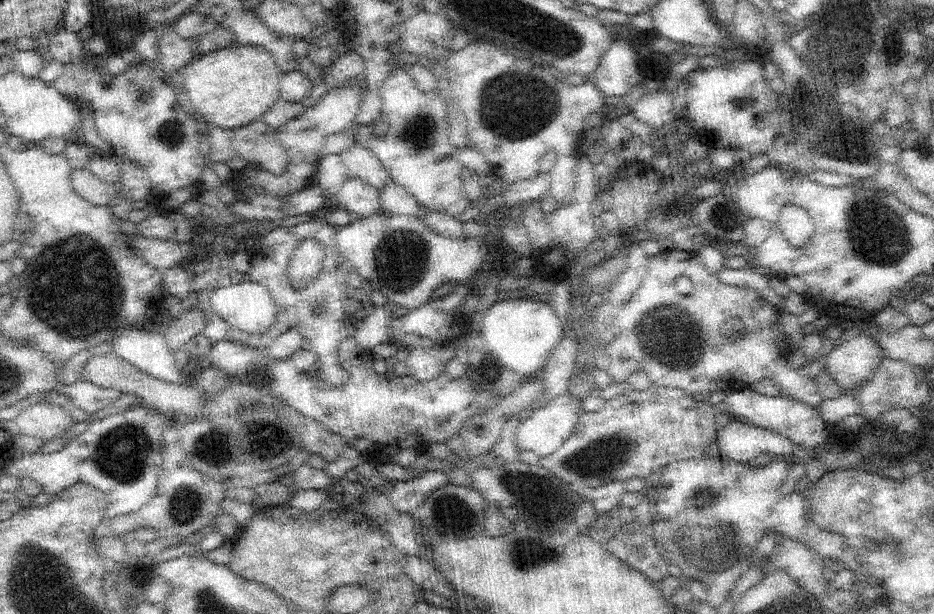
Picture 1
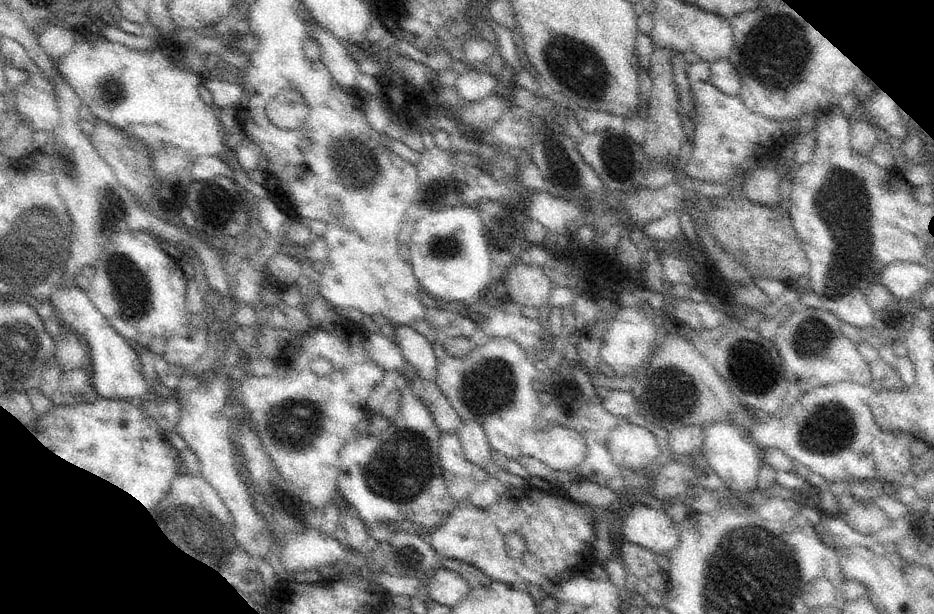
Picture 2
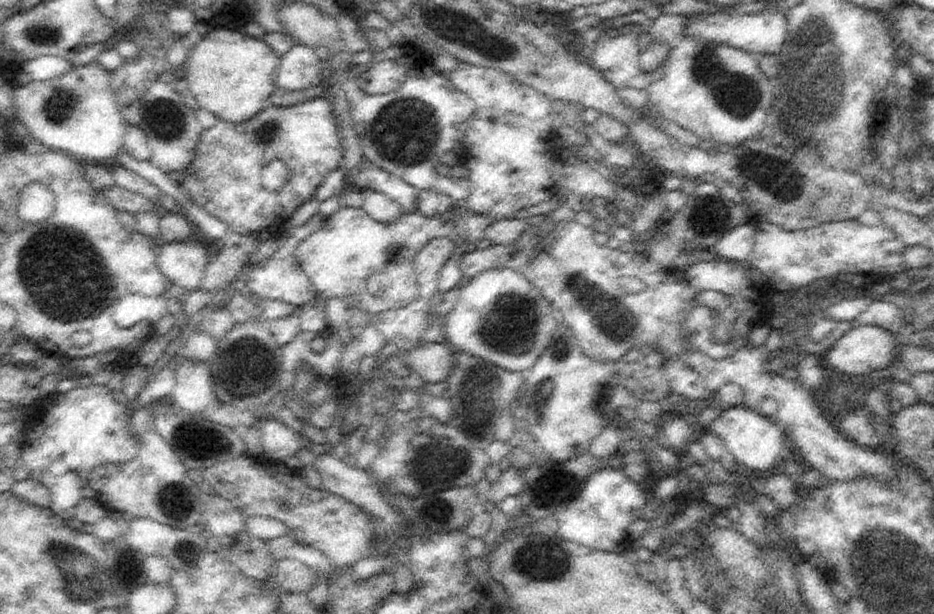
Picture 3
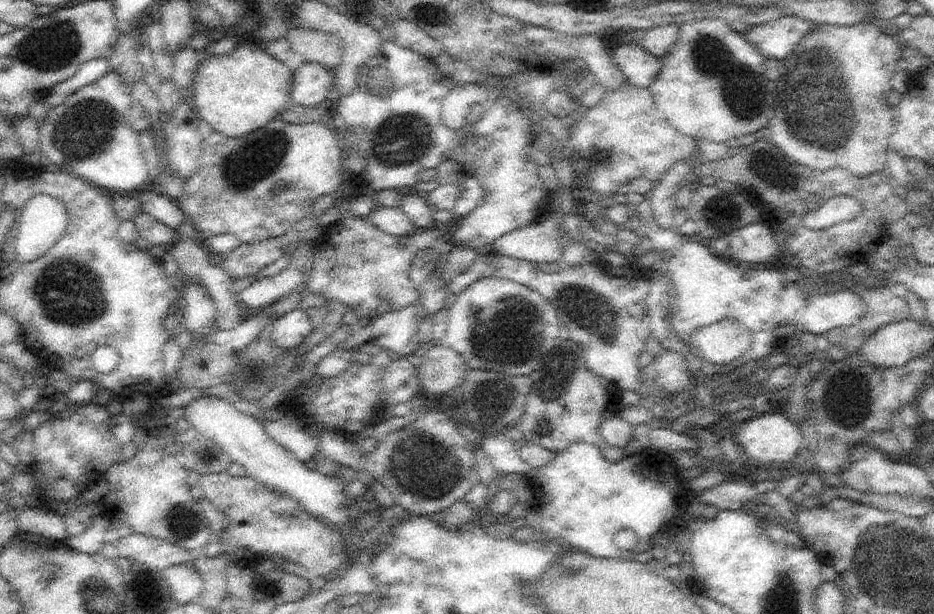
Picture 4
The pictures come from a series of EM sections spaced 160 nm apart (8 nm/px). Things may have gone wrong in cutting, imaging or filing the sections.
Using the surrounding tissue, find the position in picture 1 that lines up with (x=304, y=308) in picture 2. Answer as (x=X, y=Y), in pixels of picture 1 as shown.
(x=588, y=193)

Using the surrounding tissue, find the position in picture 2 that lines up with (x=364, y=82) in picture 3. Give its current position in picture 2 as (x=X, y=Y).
(x=402, y=534)

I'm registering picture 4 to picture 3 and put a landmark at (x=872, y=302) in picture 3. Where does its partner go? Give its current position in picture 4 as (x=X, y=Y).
(x=890, y=298)

